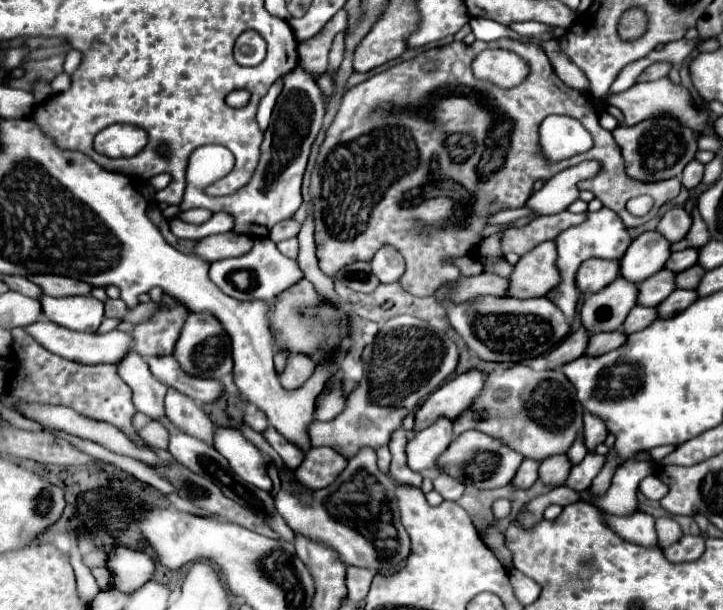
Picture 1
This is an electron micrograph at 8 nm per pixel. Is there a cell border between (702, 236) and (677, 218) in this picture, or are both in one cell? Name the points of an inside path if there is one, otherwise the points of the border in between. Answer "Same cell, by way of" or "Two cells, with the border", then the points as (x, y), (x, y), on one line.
Two cells, with the border (671, 244), (681, 241), (688, 234), (688, 231), (690, 230), (693, 221), (690, 211)

